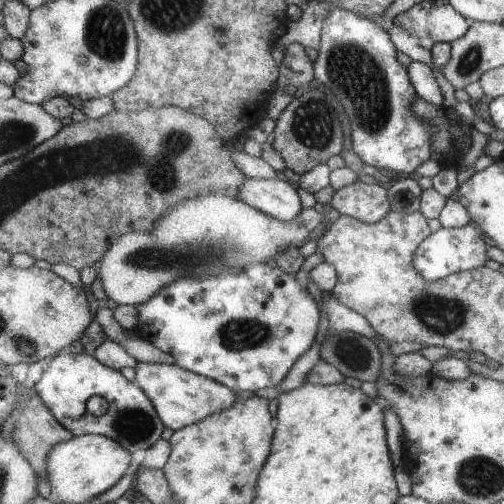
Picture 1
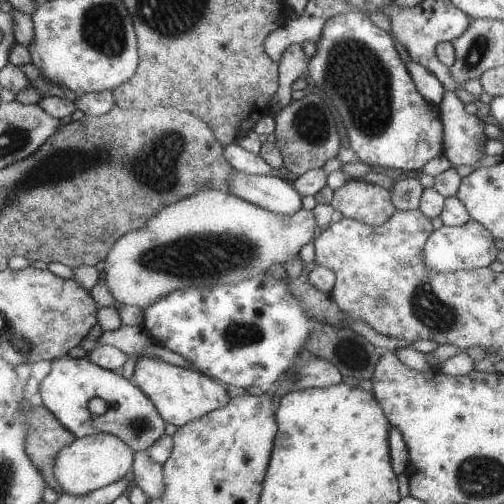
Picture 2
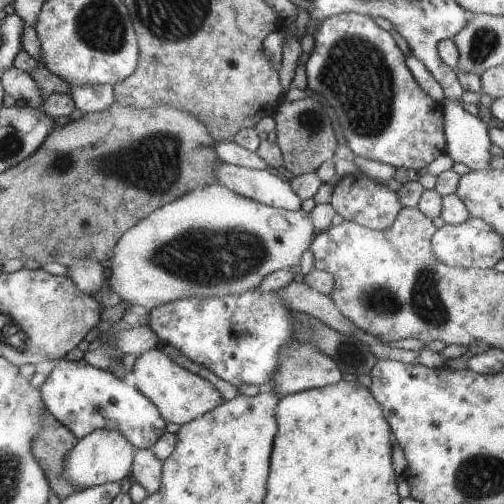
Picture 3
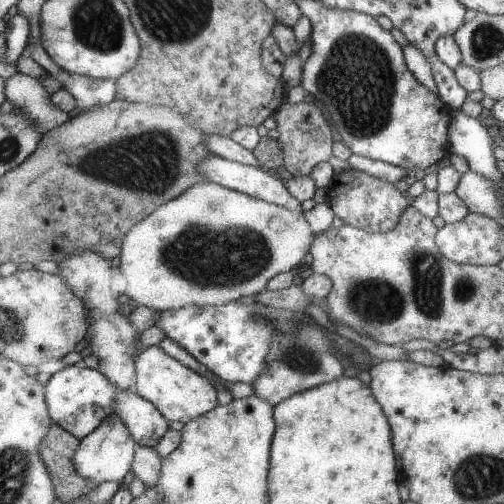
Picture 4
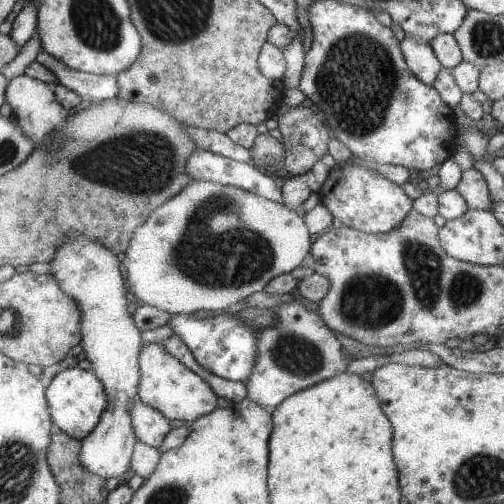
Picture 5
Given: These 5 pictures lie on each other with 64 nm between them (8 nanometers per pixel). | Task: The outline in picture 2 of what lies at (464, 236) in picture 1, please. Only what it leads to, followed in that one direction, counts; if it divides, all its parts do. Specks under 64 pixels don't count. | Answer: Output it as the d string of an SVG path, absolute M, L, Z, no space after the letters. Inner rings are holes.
M467 220L465 224L451 228L451 226L441 226L433 230L423 246L421 260L429 270L435 272L465 272L465 270L479 270L479 268L489 268L495 262L497 248L493 246L493 236L491 232L479 224L477 220Z

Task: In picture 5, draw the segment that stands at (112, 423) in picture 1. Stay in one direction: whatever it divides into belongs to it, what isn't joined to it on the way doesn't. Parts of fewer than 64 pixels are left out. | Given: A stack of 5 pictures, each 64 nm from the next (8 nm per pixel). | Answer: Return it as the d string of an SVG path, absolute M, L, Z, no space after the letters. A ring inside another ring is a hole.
M69 366L67 370L53 376L49 386L45 388L45 400L49 406L53 428L71 436L73 440L83 440L85 436L89 436L107 406L107 394L101 380L93 372L79 370L77 366ZM137 398L133 400L133 406L131 406L131 418L133 418L131 422L135 428L137 442L143 442L151 448L159 448L163 444L167 432L171 430L169 420L161 412L139 402Z

